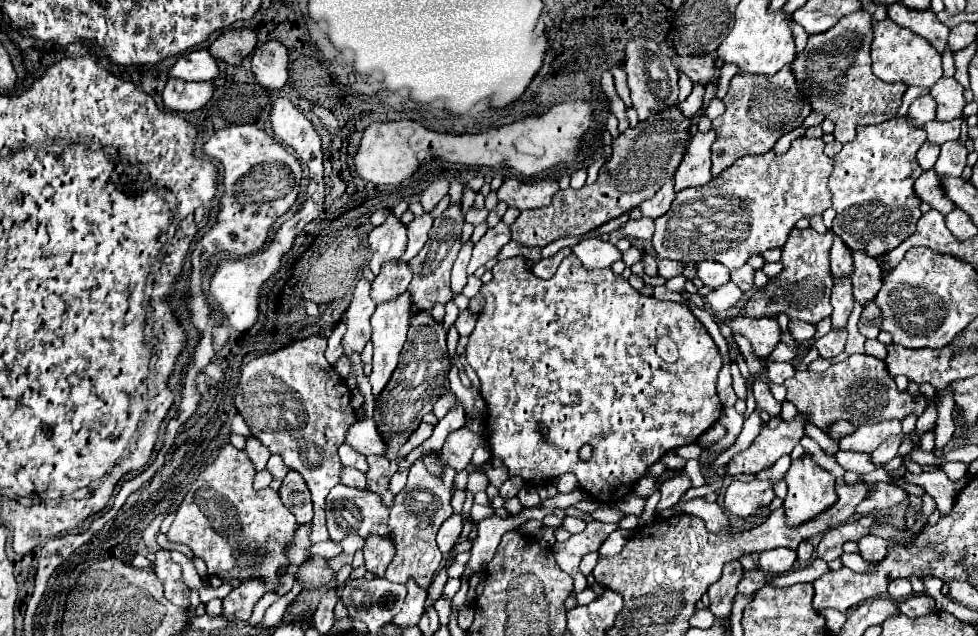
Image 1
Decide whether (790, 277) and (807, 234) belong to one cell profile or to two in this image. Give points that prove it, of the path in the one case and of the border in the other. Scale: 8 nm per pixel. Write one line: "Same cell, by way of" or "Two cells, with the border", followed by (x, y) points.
Same cell, by way of (793, 260)

